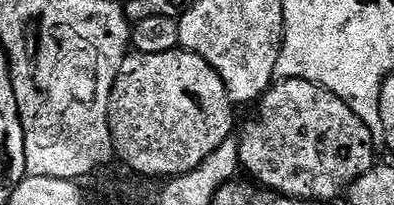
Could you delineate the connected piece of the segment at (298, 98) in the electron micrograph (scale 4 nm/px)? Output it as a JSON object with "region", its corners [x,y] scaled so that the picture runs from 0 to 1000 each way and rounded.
{"region":[[[739,376],[731,395],[701,390],[657,478],[657,537],[619,610],[614,595],[604,654],[607,800],[640,844],[640,868],[670,863],[688,883],[695,863],[840,863],[848,844],[883,844],[886,868],[901,873],[924,815],[944,800],[942,761],[957,746],[957,717],[942,673],[942,615],[914,566],[893,498],[858,449],[838,454],[805,400],[807,390],[774,376]]]}

